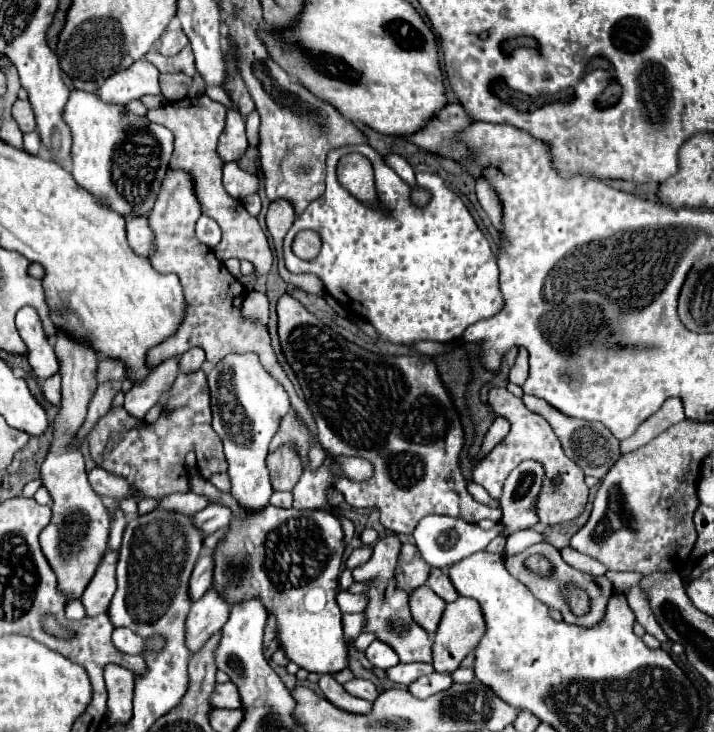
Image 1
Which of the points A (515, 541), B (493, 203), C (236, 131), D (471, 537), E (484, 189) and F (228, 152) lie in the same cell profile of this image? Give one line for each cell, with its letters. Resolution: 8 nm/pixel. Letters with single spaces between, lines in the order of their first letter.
A
B E
C F
D

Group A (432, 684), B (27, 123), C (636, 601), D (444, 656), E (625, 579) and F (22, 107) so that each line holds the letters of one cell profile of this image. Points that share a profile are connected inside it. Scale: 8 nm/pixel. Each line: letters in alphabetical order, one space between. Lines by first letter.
A
B F
C
D
E

